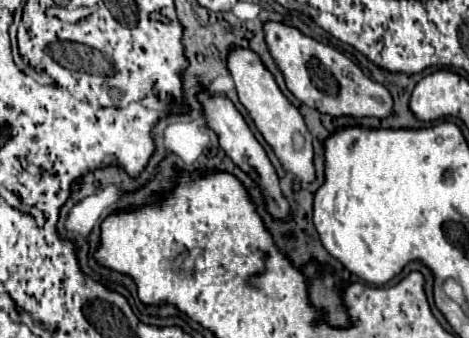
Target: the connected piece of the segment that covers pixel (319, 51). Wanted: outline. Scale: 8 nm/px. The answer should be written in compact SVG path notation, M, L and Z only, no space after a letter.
M267 23L265 39L269 51L285 77L287 89L305 105L331 117L389 117L393 113L393 97L381 83L371 81L337 49L323 45L295 27L283 23Z

